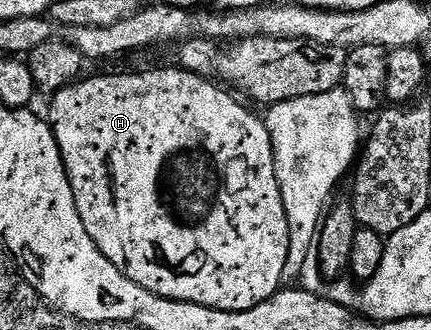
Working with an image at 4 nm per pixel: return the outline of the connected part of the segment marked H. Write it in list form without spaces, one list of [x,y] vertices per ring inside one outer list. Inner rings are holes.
[[[171,67],[171,69],[154,69],[151,73],[118,73],[115,77],[90,77],[79,79],[66,86],[56,94],[53,94],[50,105],[50,114],[48,120],[51,129],[56,135],[56,143],[60,147],[60,155],[62,156],[62,166],[66,169],[66,174],[70,180],[72,187],[72,195],[76,199],[76,207],[80,211],[80,219],[84,223],[84,227],[88,231],[88,235],[96,243],[96,247],[112,264],[119,269],[124,276],[132,279],[132,283],[136,283],[140,287],[144,287],[150,293],[154,293],[158,297],[166,297],[169,301],[187,301],[190,305],[202,305],[206,309],[219,309],[225,313],[243,313],[249,309],[254,309],[260,303],[264,303],[269,297],[273,297],[279,292],[280,286],[283,284],[282,276],[284,275],[284,263],[288,259],[288,251],[290,250],[290,236],[288,235],[288,215],[284,211],[284,199],[280,195],[280,187],[276,179],[276,171],[274,170],[274,152],[272,151],[272,143],[270,142],[270,132],[266,129],[266,122],[261,116],[257,117],[254,113],[249,113],[243,102],[237,96],[231,95],[225,88],[219,87],[213,80],[205,77],[197,77],[194,73],[187,73],[185,69]]]

